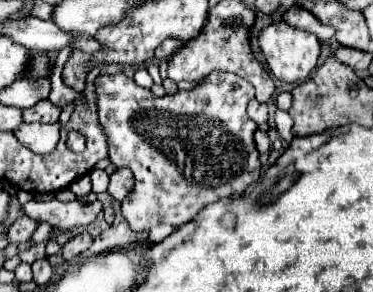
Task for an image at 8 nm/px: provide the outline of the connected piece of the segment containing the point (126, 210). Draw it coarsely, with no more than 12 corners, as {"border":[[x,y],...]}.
{"border":[[97,76],[133,230],[183,226],[261,174],[255,88],[155,98]]}

